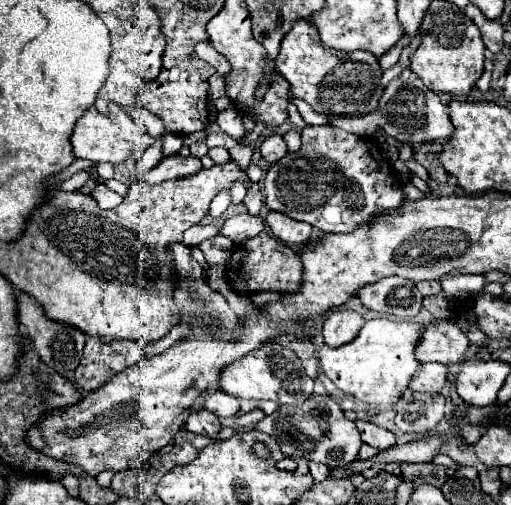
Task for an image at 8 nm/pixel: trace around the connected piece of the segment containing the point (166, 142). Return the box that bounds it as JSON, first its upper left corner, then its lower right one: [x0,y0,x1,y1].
[163,135,183,155]

